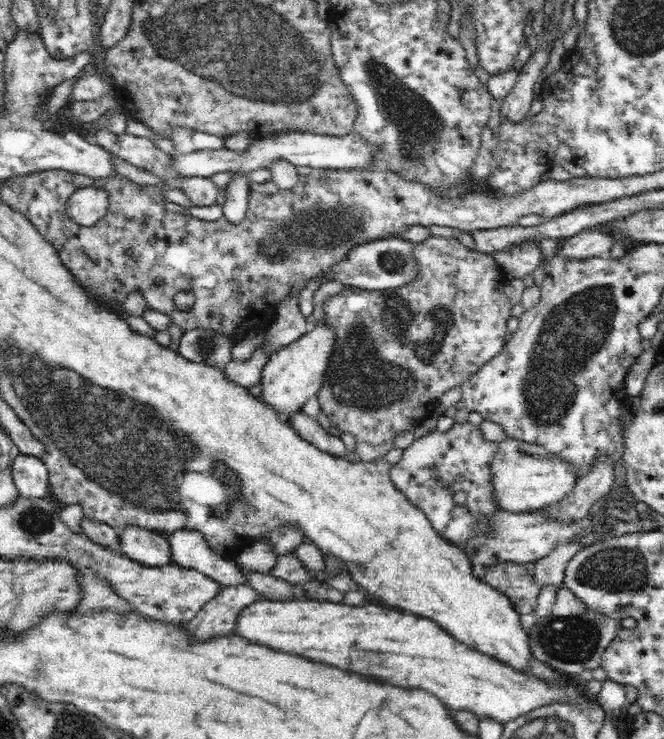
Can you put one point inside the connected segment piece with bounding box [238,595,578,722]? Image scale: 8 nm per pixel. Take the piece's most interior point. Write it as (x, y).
(413, 651)

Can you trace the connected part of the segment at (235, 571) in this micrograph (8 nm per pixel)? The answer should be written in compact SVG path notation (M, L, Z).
M176 529L164 533L170 549L171 561L180 566L203 571L219 579L222 586L244 583L241 567L218 554L206 535L199 530Z

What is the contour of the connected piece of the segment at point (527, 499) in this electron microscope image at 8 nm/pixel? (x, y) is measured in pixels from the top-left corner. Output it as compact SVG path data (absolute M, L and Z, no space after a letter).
M508 437L494 442L492 458L489 459L488 500L496 510L514 514L536 511L564 498L577 481L559 458L538 445Z

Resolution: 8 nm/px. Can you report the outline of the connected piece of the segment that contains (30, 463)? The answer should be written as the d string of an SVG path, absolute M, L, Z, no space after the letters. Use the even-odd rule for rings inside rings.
M20 453L13 462L12 472L20 495L42 498L50 494L50 473L42 459Z

